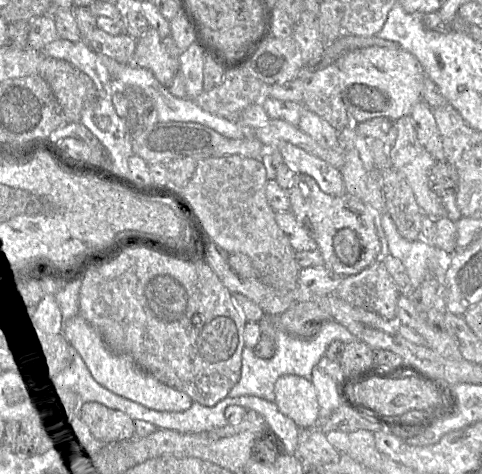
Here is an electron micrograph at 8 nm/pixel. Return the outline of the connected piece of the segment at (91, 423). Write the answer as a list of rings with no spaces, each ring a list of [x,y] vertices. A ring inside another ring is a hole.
[[[98,402],[82,403],[79,418],[95,442],[115,443],[136,437],[134,420]]]

